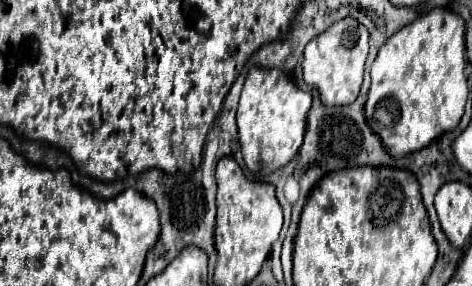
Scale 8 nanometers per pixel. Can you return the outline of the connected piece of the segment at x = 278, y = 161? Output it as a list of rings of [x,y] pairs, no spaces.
[[[252,69],[248,73],[240,95],[236,121],[240,149],[250,173],[270,175],[294,159],[304,141],[306,113],[310,105],[312,95],[300,91],[286,73],[278,73],[278,69]]]

